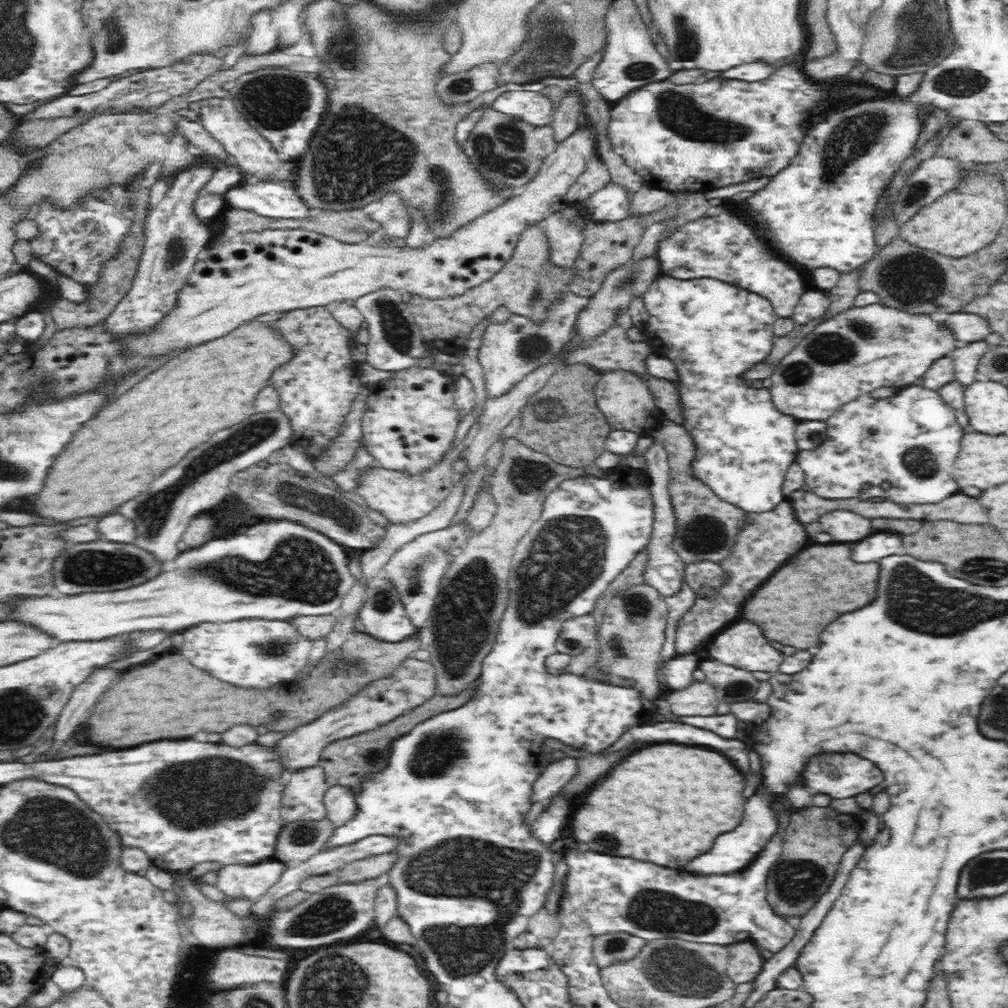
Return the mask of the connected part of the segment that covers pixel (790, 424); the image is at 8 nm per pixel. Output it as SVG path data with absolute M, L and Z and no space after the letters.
M661 276L643 294L647 310L647 321L642 325L647 337L646 344L654 345L656 354L668 356L678 366L680 380L676 382L682 394L686 427L696 441L694 475L710 486L723 501L730 502L747 513L762 513L772 510L784 500L782 480L790 464L796 462L797 420L780 416L774 408L768 387L754 388L740 380L739 374L762 362L771 352L776 335L774 324L779 320L772 312L772 304L762 296L738 290L734 286L698 278L677 280Z

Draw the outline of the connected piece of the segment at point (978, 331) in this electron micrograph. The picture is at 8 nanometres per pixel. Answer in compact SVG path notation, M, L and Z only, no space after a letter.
M960 311L943 317L944 322L948 322L950 329L954 331L954 335L961 345L985 341L992 334L990 319L978 314L968 314Z

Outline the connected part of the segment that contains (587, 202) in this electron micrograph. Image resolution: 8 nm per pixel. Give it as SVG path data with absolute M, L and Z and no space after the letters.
M611 181L588 198L569 203L586 220L597 223L616 222L628 217L628 190Z

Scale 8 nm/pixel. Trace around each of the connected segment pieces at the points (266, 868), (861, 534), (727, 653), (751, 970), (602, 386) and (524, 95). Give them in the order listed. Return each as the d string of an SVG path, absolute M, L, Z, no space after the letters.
M266 860L254 864L225 864L220 866L215 886L228 900L254 900L279 879L286 868L278 860Z
M834 510L820 518L822 530L836 542L860 542L872 534L870 522L850 510Z
M731 624L710 644L710 656L748 672L778 672L784 654L770 646L756 624Z
M750 939L729 945L728 962L726 965L727 977L737 985L752 983L762 970L765 959L759 949Z
M624 369L604 371L595 384L594 394L597 405L606 417L611 430L632 431L639 437L650 436L664 419L663 412L654 401L649 382L642 373Z
M526 90L504 92L493 100L489 107L536 126L544 126L554 120L554 103L542 92Z

